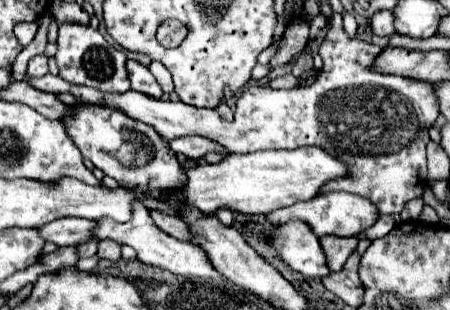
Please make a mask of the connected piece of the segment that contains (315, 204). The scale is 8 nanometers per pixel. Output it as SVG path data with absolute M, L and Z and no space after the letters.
M322 192L316 198L312 198L310 202L298 202L298 206L290 206L286 210L276 210L272 214L266 216L268 222L288 222L288 220L306 220L314 234L318 236L358 236L364 230L368 230L378 218L378 208L364 196L358 194L350 194L350 192Z

